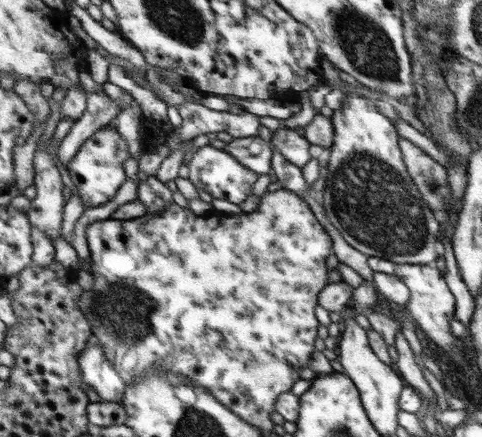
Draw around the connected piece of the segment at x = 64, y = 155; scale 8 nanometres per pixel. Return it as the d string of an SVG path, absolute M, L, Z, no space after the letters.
M88 92L89 107L86 114L74 123L71 131L62 141L59 149L60 160L69 171L71 162L99 130L110 125L123 108L106 92Z

